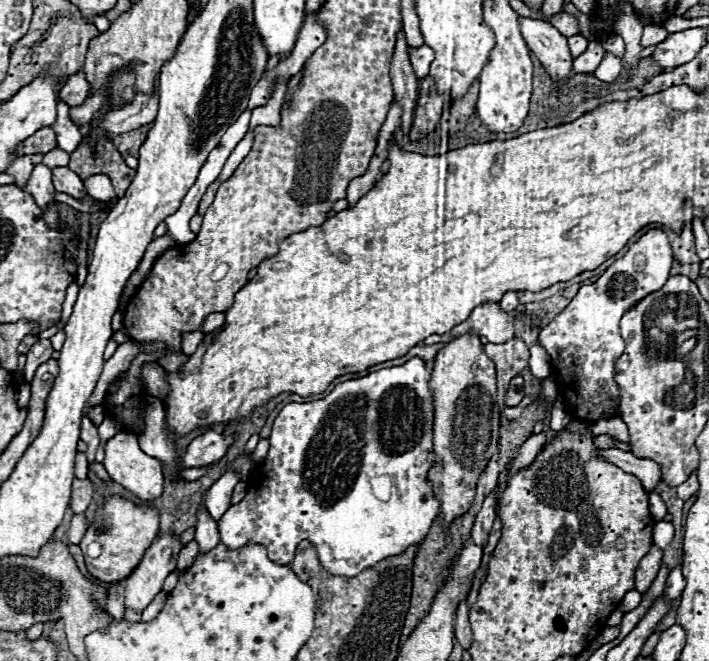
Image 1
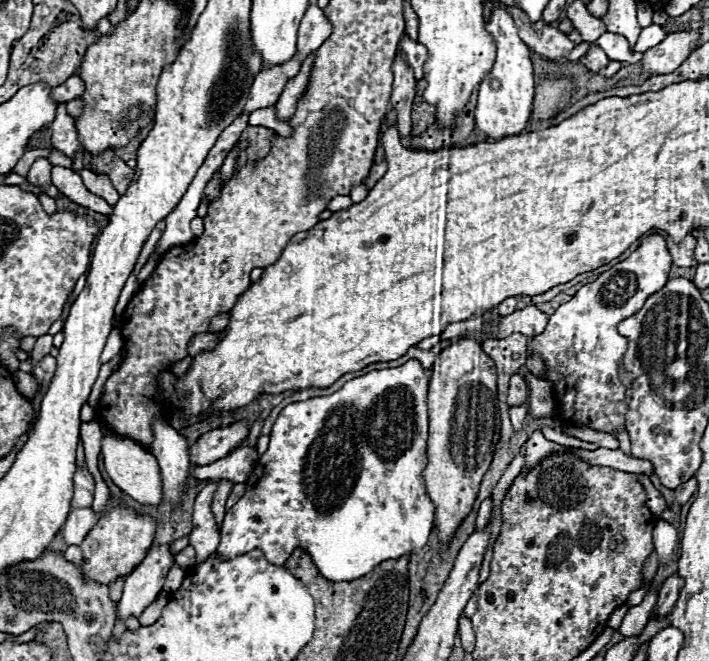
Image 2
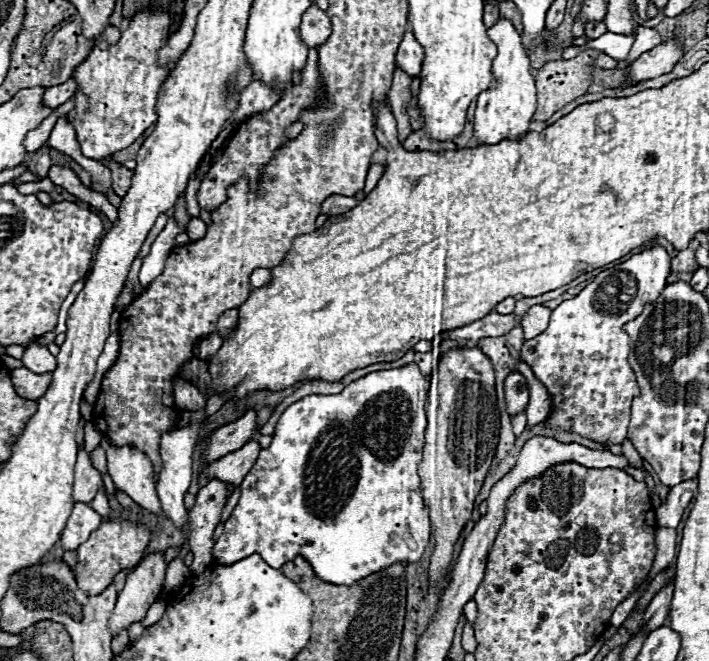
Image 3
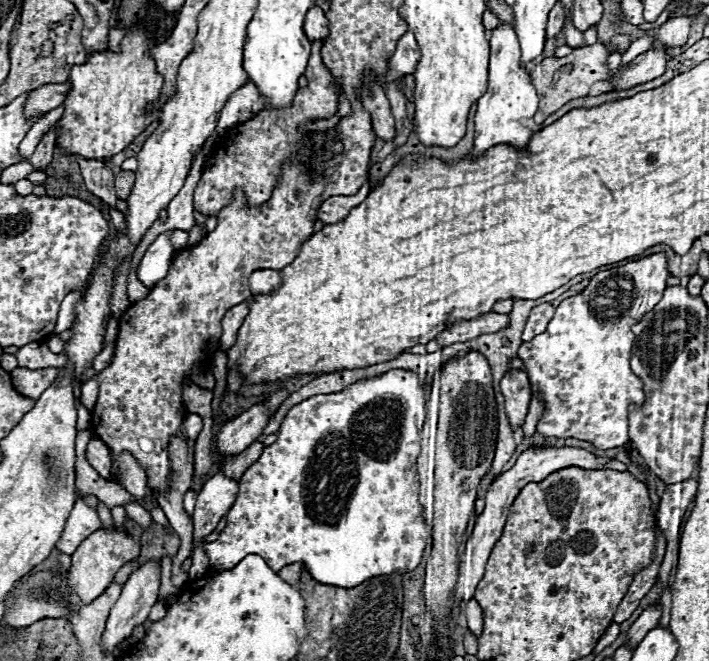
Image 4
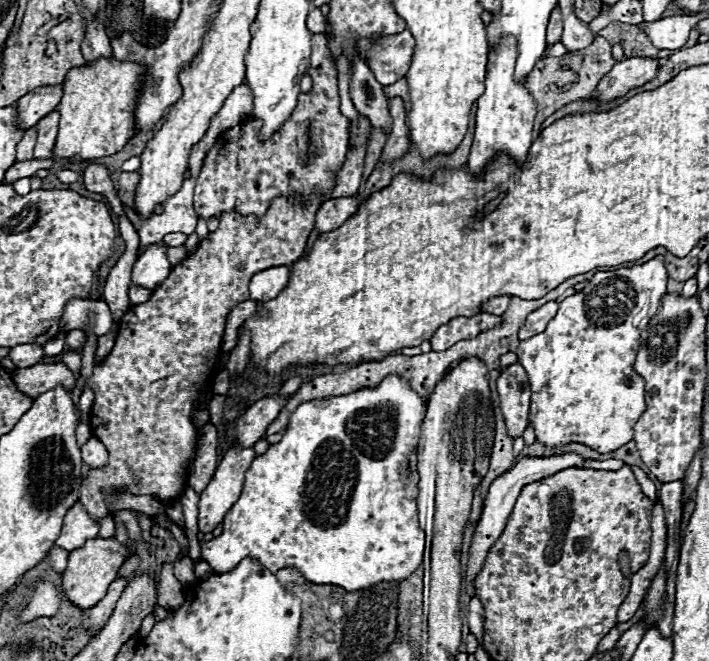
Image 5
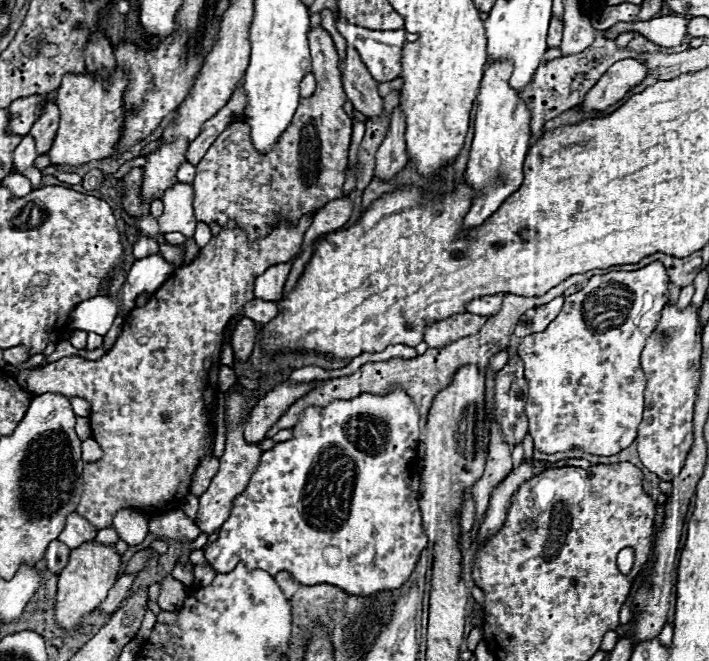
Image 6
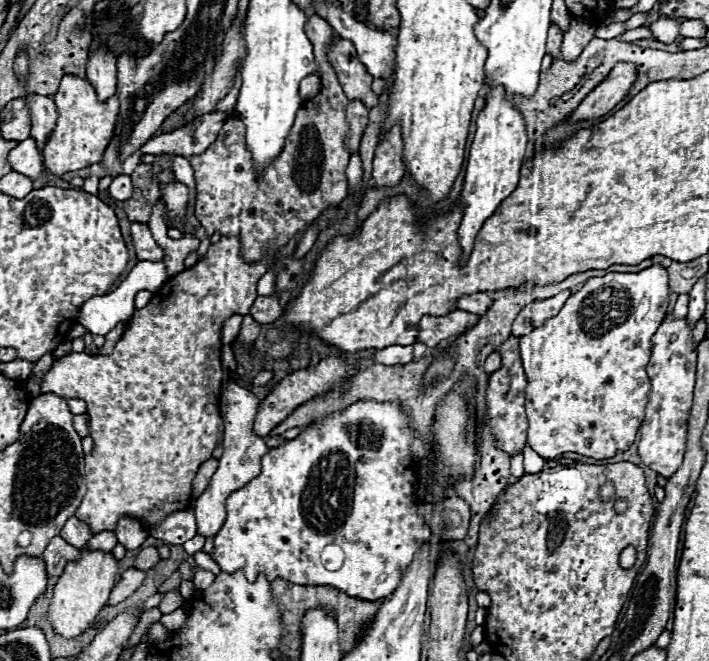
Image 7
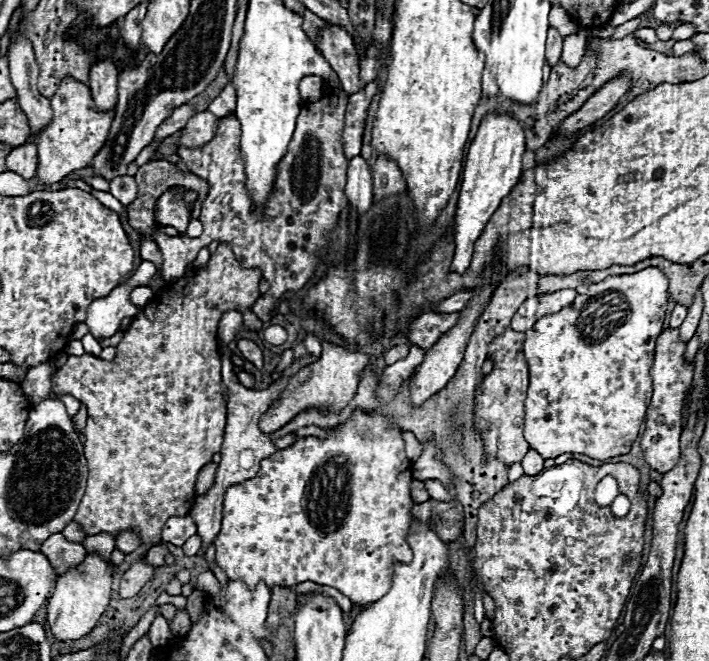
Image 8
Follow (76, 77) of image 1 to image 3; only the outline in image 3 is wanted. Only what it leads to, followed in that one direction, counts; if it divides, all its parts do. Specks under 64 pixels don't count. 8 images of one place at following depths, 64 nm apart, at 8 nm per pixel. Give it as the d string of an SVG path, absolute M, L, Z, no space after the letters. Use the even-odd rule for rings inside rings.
M70 78L66 80L64 84L58 84L58 86L50 86L44 90L44 96L42 96L42 104L46 104L48 108L58 108L60 104L64 104L66 100L70 100L76 92L76 82Z

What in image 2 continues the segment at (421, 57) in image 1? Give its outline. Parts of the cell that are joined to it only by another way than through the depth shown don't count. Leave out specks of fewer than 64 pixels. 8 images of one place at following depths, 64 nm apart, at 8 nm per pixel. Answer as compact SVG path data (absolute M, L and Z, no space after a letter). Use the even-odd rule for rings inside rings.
M404 36L402 42L400 42L400 50L402 50L402 56L406 58L406 64L414 70L414 76L420 80L424 76L422 68L424 68L424 62L428 58L426 46L422 46L420 42L410 40L408 36Z

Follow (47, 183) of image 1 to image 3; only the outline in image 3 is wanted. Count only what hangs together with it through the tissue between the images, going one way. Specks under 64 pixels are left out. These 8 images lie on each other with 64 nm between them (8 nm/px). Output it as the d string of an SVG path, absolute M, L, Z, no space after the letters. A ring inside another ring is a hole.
M44 144L40 150L34 152L32 160L28 162L28 170L40 178L46 178L48 176L48 168L50 168L50 146Z

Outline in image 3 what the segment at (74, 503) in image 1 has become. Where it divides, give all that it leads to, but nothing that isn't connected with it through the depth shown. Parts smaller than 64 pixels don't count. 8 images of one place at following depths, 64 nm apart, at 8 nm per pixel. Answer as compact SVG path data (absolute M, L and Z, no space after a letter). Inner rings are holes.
M80 446L78 448L78 462L76 462L76 470L74 470L74 500L90 504L92 498L100 490L104 490L102 474L92 468L86 448Z

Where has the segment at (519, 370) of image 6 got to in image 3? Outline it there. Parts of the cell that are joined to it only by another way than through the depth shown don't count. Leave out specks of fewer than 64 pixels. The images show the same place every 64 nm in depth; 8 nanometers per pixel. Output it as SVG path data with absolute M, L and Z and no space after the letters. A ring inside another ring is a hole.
M512 372L510 376L506 376L504 392L506 392L506 406L508 406L510 416L516 416L516 414L526 410L526 406L528 406L528 384L520 372Z

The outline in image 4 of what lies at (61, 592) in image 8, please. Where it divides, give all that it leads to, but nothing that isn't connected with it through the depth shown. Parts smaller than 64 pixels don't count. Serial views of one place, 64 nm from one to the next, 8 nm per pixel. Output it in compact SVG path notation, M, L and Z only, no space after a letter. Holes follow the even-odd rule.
M98 530L90 534L72 554L72 566L68 568L68 588L78 594L82 602L90 604L98 596L102 596L102 592L114 582L114 574L120 570L120 566L138 558L138 552L140 546L130 534L118 530Z

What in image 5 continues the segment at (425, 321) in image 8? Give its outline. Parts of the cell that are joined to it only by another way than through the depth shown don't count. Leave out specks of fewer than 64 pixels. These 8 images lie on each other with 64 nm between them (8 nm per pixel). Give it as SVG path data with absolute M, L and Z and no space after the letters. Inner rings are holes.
M476 314L476 316L458 316L454 320L450 320L448 324L442 324L442 328L438 328L434 332L434 336L430 338L432 350L442 352L446 348L450 348L452 344L460 342L460 340L468 340L478 336L482 330L488 330L492 326L496 326L498 316L490 316L490 314Z

